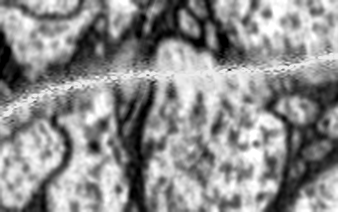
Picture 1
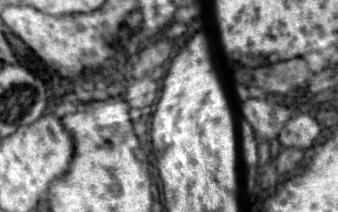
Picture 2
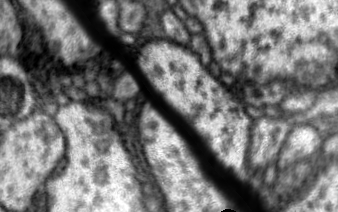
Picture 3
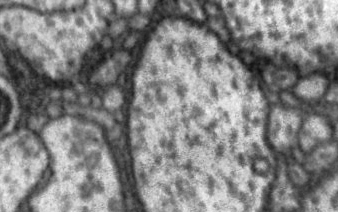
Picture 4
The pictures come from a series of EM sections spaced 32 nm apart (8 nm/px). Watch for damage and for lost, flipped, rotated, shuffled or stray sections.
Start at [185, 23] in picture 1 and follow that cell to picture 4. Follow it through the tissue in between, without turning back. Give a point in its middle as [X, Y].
[186, 1]

